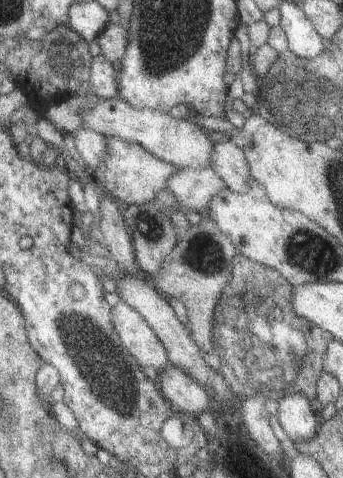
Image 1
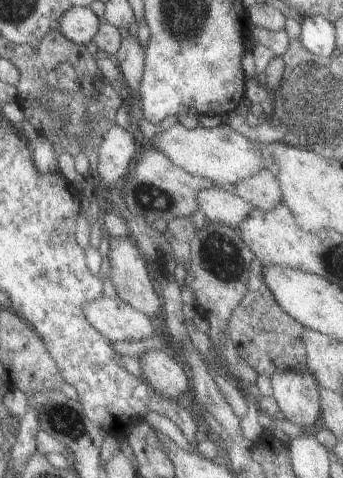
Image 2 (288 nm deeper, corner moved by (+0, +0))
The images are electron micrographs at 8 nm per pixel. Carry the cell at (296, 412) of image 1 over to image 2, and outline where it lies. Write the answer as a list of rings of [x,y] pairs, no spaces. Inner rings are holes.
[[[275,372],[271,376],[271,392],[273,400],[279,406],[281,420],[289,422],[293,426],[313,426],[313,422],[319,418],[319,384],[309,372]]]

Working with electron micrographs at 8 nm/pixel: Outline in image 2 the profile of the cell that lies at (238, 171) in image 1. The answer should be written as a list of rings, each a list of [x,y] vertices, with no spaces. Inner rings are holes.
[[[261,168],[259,172],[255,172],[253,176],[249,176],[245,180],[235,182],[233,190],[235,190],[235,196],[249,202],[253,208],[259,208],[265,212],[281,202],[279,184],[277,184],[275,176],[265,168]]]

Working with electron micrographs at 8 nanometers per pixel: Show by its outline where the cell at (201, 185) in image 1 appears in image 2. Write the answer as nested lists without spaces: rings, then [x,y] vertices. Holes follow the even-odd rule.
[[[211,186],[207,190],[199,190],[195,194],[197,210],[205,216],[207,222],[219,222],[227,224],[231,228],[237,228],[243,218],[253,210],[253,206],[239,196],[225,192],[221,186]]]

